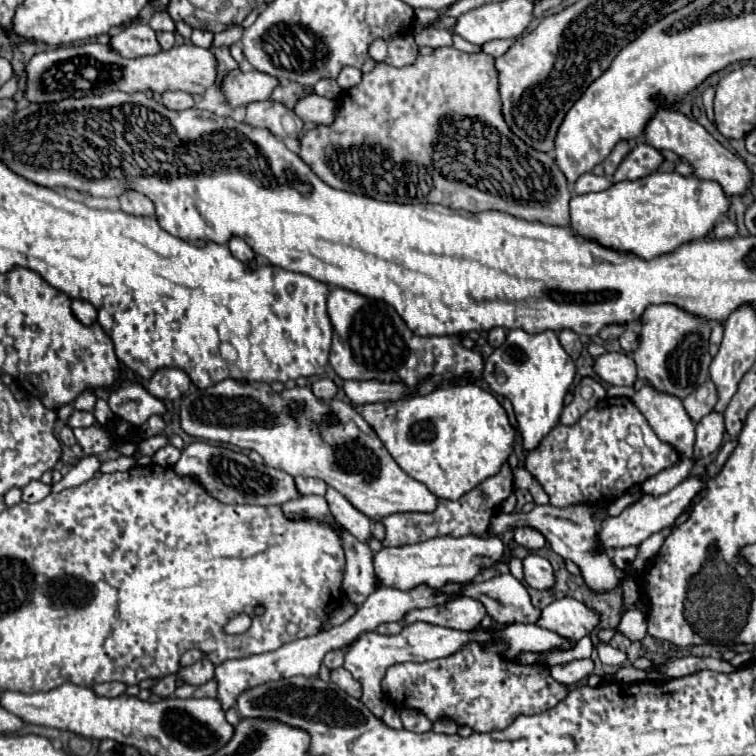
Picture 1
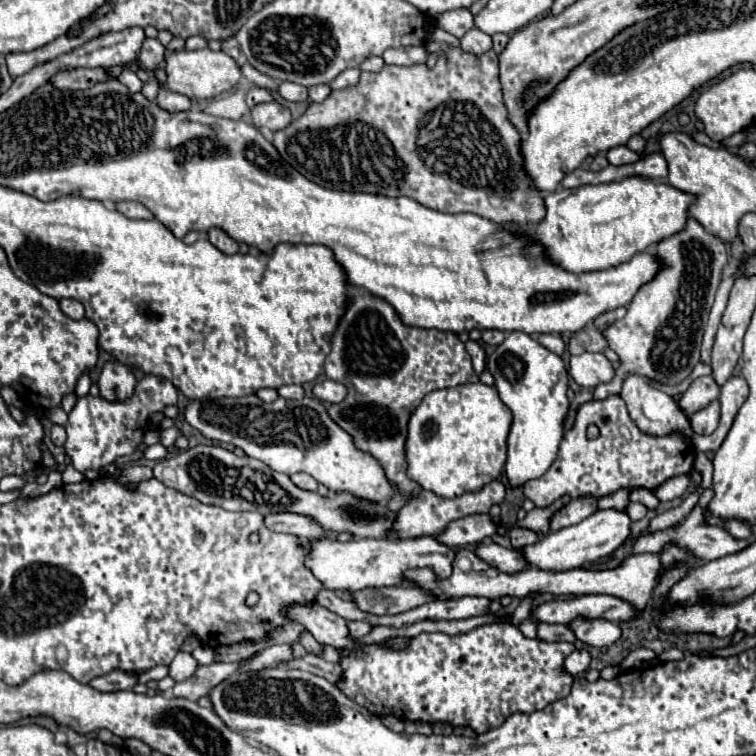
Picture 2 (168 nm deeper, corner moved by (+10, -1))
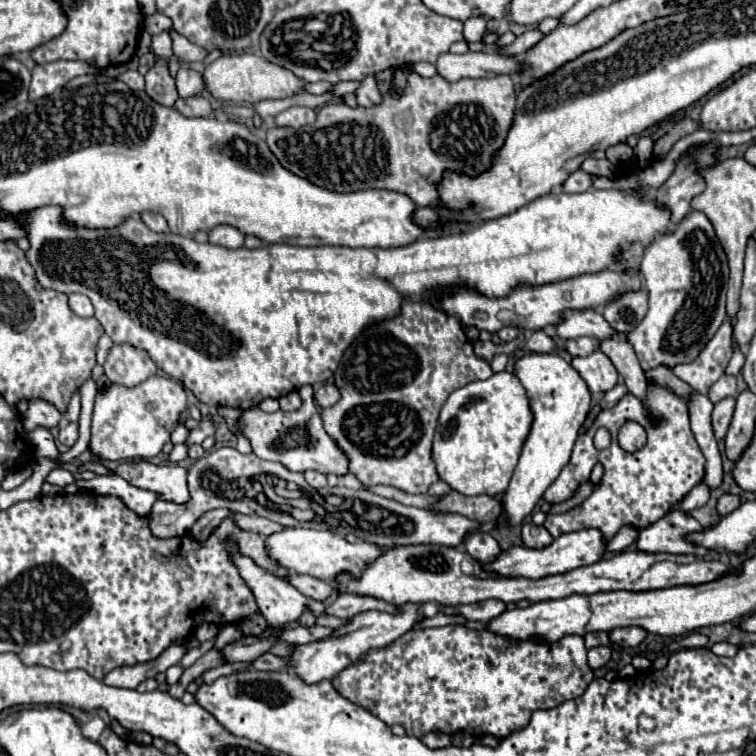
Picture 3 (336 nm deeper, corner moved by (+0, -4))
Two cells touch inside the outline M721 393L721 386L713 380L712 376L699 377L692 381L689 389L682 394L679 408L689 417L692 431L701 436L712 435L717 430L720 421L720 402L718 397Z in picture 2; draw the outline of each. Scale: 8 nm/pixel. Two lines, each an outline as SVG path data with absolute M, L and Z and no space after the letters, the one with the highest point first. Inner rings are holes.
M712 376L699 377L692 381L689 389L682 394L679 408L690 417L693 413L709 405L711 401L718 399L721 393L721 386L713 380Z
M715 399L689 417L692 431L701 436L712 435L720 421L720 402Z

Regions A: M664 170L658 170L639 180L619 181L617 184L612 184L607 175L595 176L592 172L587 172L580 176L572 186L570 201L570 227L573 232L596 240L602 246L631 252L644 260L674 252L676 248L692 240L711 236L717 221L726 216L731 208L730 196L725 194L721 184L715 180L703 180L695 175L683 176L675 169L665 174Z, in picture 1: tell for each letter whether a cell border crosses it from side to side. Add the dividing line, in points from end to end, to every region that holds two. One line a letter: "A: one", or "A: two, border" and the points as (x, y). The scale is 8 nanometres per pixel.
A: two, border (612, 185), (601, 191), (573, 194)

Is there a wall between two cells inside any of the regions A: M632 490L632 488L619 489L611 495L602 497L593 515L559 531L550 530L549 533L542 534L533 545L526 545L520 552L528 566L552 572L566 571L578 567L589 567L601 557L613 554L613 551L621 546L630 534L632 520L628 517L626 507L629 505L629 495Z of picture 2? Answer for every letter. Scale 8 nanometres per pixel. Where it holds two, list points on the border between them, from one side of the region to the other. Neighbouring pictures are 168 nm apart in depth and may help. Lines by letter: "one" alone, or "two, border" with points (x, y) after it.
A: two, border (597, 509), (615, 508), (625, 510)

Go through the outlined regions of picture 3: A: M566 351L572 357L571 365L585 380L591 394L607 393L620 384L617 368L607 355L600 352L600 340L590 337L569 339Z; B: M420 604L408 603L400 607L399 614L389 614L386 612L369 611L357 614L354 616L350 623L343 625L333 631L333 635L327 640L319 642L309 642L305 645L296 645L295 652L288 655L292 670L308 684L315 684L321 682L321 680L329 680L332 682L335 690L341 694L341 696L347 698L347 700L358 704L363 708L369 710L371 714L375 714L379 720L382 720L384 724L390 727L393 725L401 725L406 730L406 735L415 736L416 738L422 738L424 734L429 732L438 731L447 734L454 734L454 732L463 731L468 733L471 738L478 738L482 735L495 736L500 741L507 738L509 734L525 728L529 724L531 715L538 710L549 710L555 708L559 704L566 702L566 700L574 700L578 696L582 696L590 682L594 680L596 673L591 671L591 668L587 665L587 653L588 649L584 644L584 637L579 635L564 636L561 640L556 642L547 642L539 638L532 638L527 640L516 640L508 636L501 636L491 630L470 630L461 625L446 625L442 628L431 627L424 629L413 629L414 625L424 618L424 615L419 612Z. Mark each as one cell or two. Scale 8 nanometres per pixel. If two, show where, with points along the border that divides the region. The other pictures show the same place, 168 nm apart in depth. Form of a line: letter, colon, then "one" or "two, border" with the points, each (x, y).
A: two, border (599, 351), (593, 351), (589, 355), (572, 357)
B: two, border (412, 629), (409, 629), (387, 645), (372, 648), (329, 680)

